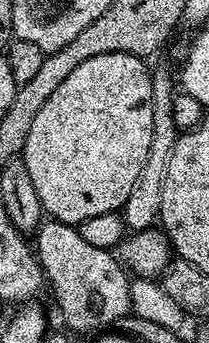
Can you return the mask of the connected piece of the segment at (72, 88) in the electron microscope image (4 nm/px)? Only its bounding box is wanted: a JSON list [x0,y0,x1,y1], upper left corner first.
[23,52,153,226]

